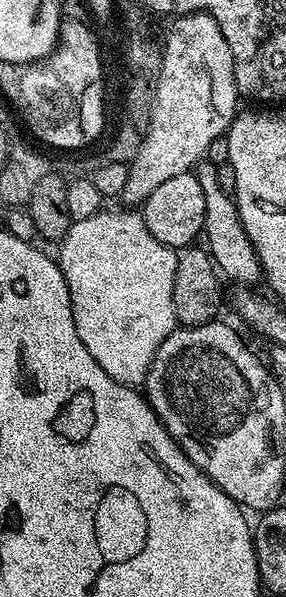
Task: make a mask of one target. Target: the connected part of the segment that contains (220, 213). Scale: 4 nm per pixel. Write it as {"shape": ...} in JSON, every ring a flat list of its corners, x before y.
{"shape":[[201,159,196,165,200,190,204,190,204,247,214,261,214,267,227,281,235,280,238,286,258,286,263,283,262,267,254,253,252,242,240,222,240,210,231,193,220,190,217,167,208,159]]}

